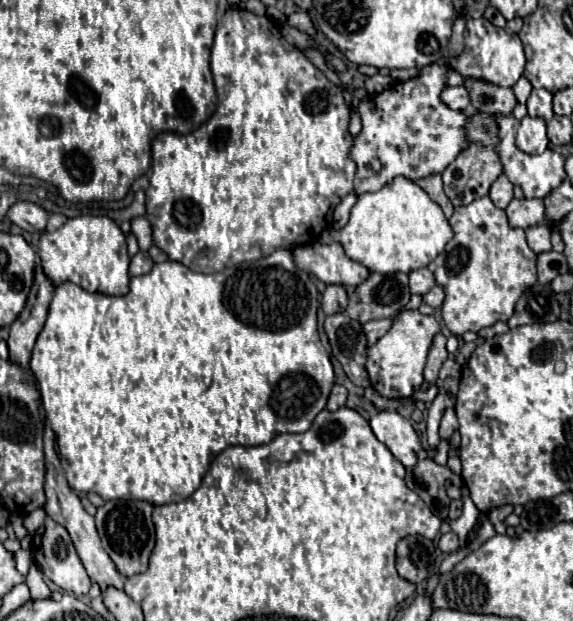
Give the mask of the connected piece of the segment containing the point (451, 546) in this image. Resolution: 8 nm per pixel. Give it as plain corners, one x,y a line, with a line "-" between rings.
448,532
448,534
444,534
444,536
440,538
440,542
438,542
438,548
440,548
442,552
446,552
446,554
450,554
450,552
456,552
456,550
460,548
460,544
458,544
458,536
456,536
454,532

